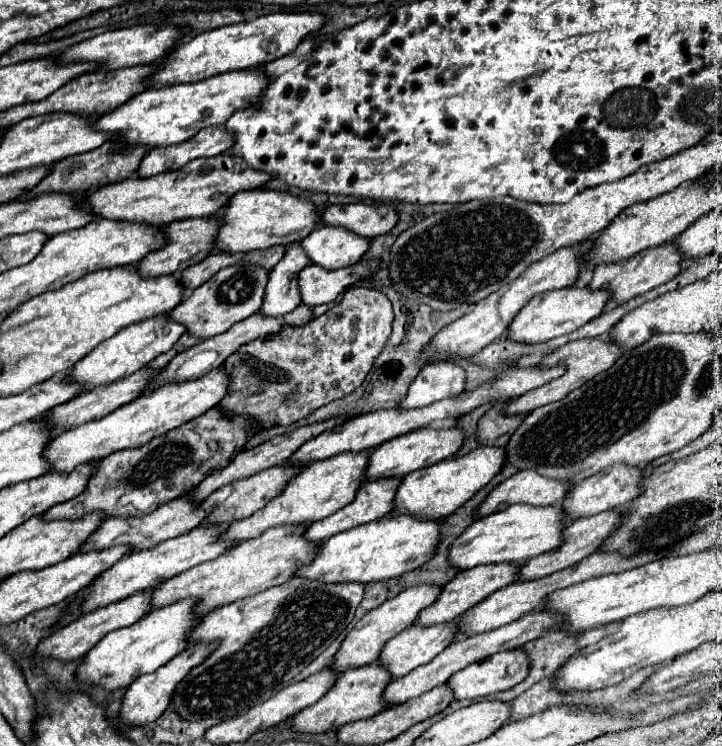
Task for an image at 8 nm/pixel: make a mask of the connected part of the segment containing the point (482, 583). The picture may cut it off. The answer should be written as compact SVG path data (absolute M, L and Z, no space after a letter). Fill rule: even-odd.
M500 562L500 564L488 564L488 566L476 566L472 570L464 570L460 572L454 580L450 580L448 584L444 584L440 598L426 610L420 612L416 624L422 626L432 626L432 624L442 624L442 622L450 622L456 620L460 614L464 614L466 610L470 610L472 606L480 604L484 598L488 598L492 592L516 582L516 570L520 570L520 564L512 564L512 562Z

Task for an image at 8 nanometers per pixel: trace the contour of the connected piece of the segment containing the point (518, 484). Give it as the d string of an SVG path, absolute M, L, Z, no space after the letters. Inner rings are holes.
M520 470L490 492L484 504L476 510L476 516L482 518L492 512L500 512L512 504L560 504L570 488L572 486L568 486L568 482L552 482L550 478L544 478L534 470Z

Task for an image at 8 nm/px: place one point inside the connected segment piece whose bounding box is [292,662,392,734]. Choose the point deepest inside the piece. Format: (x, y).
(359, 692)

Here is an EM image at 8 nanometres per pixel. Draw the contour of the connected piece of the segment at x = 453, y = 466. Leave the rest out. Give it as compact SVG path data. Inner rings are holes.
M478 446L476 450L442 460L440 464L410 472L396 492L396 512L416 514L420 518L444 518L454 514L476 492L480 492L504 466L506 450L496 446Z

